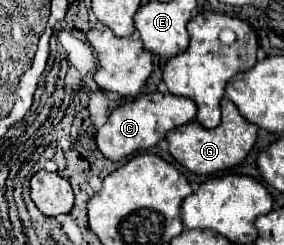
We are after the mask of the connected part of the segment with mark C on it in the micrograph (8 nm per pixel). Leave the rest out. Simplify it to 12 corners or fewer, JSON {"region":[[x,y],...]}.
{"region":[[138,96],[96,134],[108,160],[156,146],[192,122],[190,98]]}

